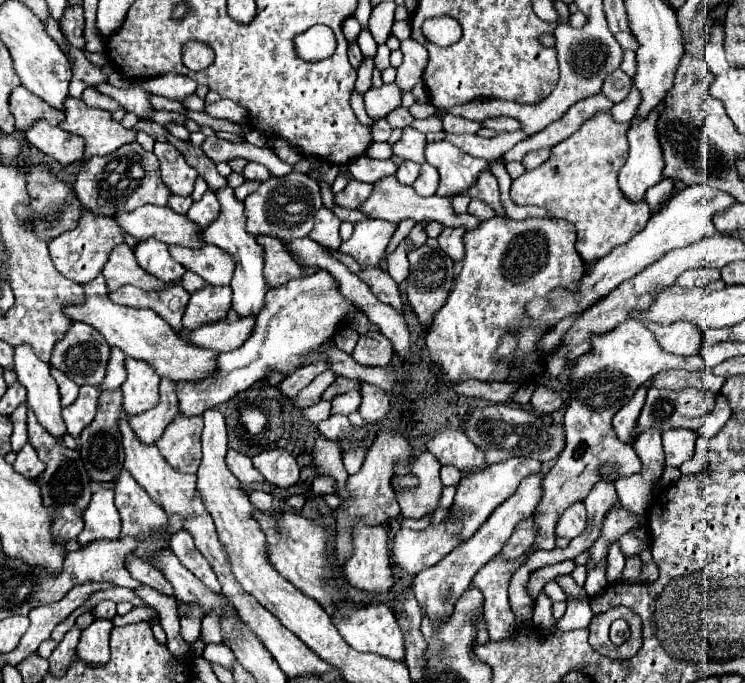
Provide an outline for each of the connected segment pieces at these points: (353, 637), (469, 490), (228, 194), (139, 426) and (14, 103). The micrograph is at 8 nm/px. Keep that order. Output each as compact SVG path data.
M343 604L339 608L339 614L331 616L335 628L343 636L343 640L355 648L357 652L373 652L379 656L387 656L389 660L403 662L405 660L405 650L403 650L403 634L397 626L397 618L391 612L387 604L365 604L365 606L355 606L355 604Z
M509 458L503 460L499 464L491 464L487 470L475 472L475 474L467 474L461 484L457 486L457 494L455 494L455 506L459 506L465 512L463 518L463 532L461 532L461 540L471 538L477 528L489 518L489 514L503 504L503 500L507 500L507 496L515 494L515 488L521 484L523 478L541 472L541 462L533 460L533 458Z
M219 188L219 192L215 192L219 204L221 204L221 212L217 216L217 220L213 220L213 224L209 224L203 230L203 238L205 242L229 252L237 266L235 266L235 274L231 280L231 288L233 288L233 308L239 316L251 316L251 314L259 314L263 304L265 304L265 294L269 290L269 286L265 284L263 278L263 248L259 248L259 244L255 242L255 236L251 236L245 230L245 212L243 212L243 202L235 200L233 188Z
M163 378L161 402L143 414L129 416L127 420L131 424L131 430L139 440L143 440L143 444L153 444L159 440L159 436L163 436L163 428L167 428L167 424L175 418L177 412L179 412L179 402L175 394L175 382Z
M25 86L15 88L15 92L9 98L11 114L15 116L15 128L25 132L31 124L39 120L47 120L51 126L57 126L65 120L65 112L49 108L39 96L33 96Z

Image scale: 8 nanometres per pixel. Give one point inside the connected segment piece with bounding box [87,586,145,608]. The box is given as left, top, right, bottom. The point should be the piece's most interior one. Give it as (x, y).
(118, 594)

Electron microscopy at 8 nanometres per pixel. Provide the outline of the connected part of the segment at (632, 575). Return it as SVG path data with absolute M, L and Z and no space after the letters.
M635 556L635 558L627 558L625 562L625 570L623 570L623 580L625 582L637 582L639 580L639 572L641 572L641 558Z

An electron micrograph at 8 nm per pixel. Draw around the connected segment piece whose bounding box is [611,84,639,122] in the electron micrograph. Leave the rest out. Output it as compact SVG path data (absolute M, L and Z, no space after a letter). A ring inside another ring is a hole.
M633 84L629 96L627 96L623 102L615 104L615 106L611 108L611 114L615 116L617 122L631 122L633 116L635 116L635 108L637 108L637 106L639 106L639 92L635 92L635 84Z

